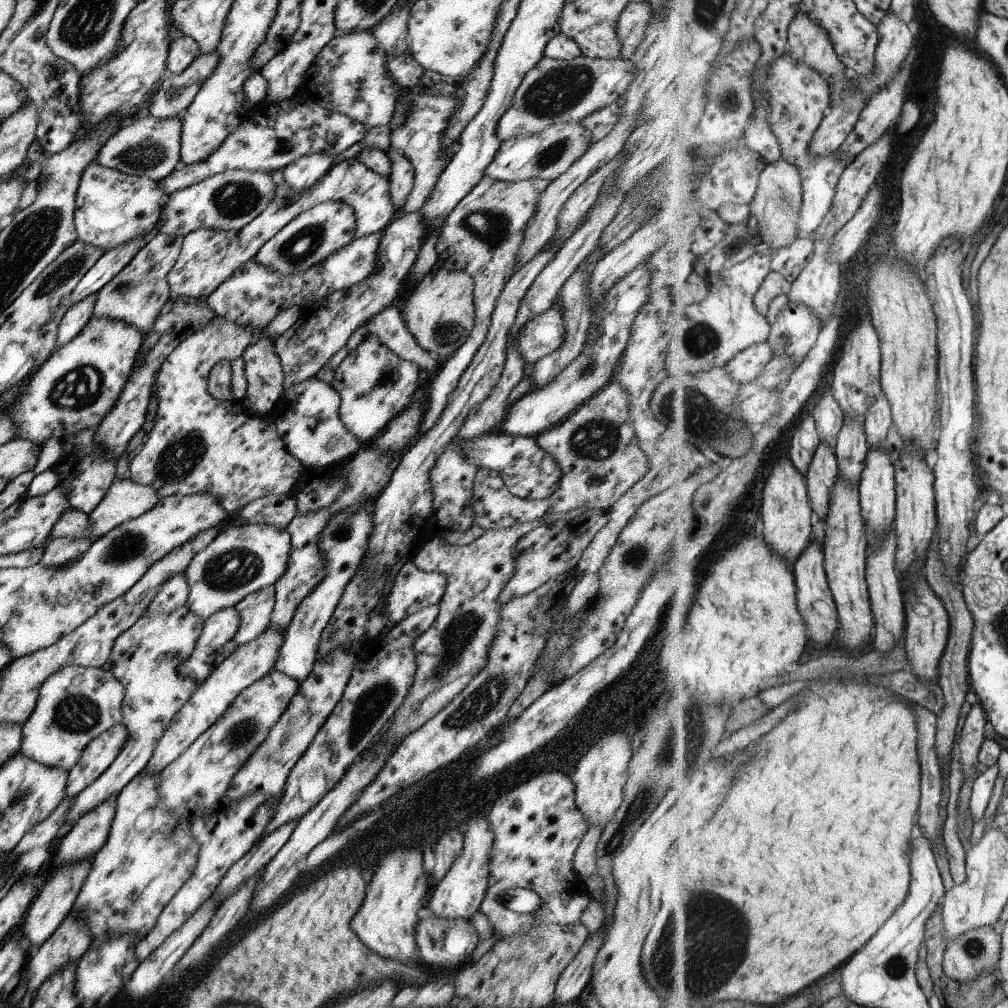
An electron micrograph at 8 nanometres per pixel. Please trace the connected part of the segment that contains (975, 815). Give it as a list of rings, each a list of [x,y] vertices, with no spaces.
[[[989,766],[981,772],[974,783],[973,791],[968,805],[968,811],[970,818],[973,822],[981,820],[985,816],[985,810],[991,802],[991,796],[993,796],[993,788],[995,788],[995,780],[997,776],[1000,776],[1000,766]]]

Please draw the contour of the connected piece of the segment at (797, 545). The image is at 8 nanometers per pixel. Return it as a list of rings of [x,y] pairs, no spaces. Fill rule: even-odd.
[[[791,459],[779,460],[769,474],[762,494],[761,516],[766,542],[775,552],[795,564],[812,541],[811,523],[814,521],[814,513],[806,476]]]

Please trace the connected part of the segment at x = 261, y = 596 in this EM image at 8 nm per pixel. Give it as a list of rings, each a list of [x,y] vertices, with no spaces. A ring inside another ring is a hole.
[[[274,585],[266,586],[244,596],[234,609],[239,615],[239,624],[234,636],[236,646],[253,640],[270,624],[270,614],[274,605]]]

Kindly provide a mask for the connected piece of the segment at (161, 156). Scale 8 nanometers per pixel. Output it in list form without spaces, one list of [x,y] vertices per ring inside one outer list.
[[[139,111],[133,120],[117,129],[101,145],[95,162],[123,174],[145,177],[157,183],[178,166],[180,128],[180,117],[160,119],[147,111]]]

